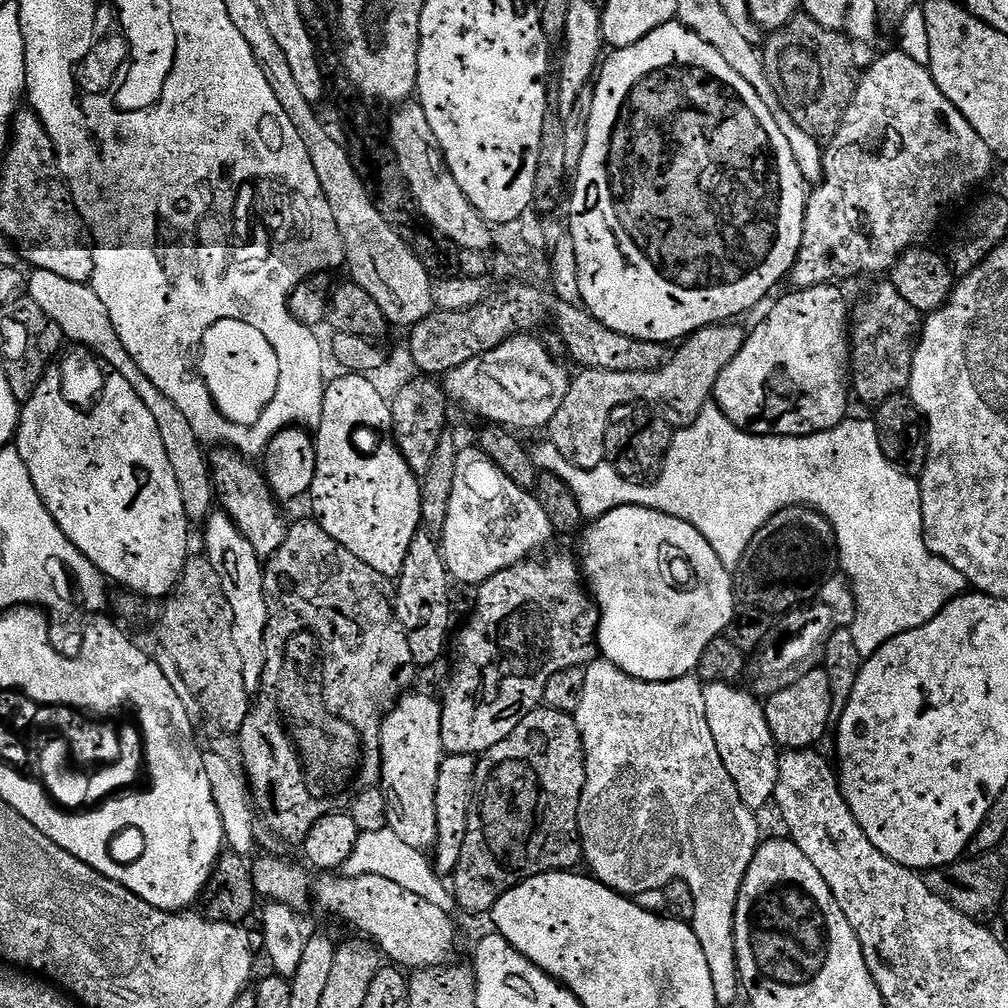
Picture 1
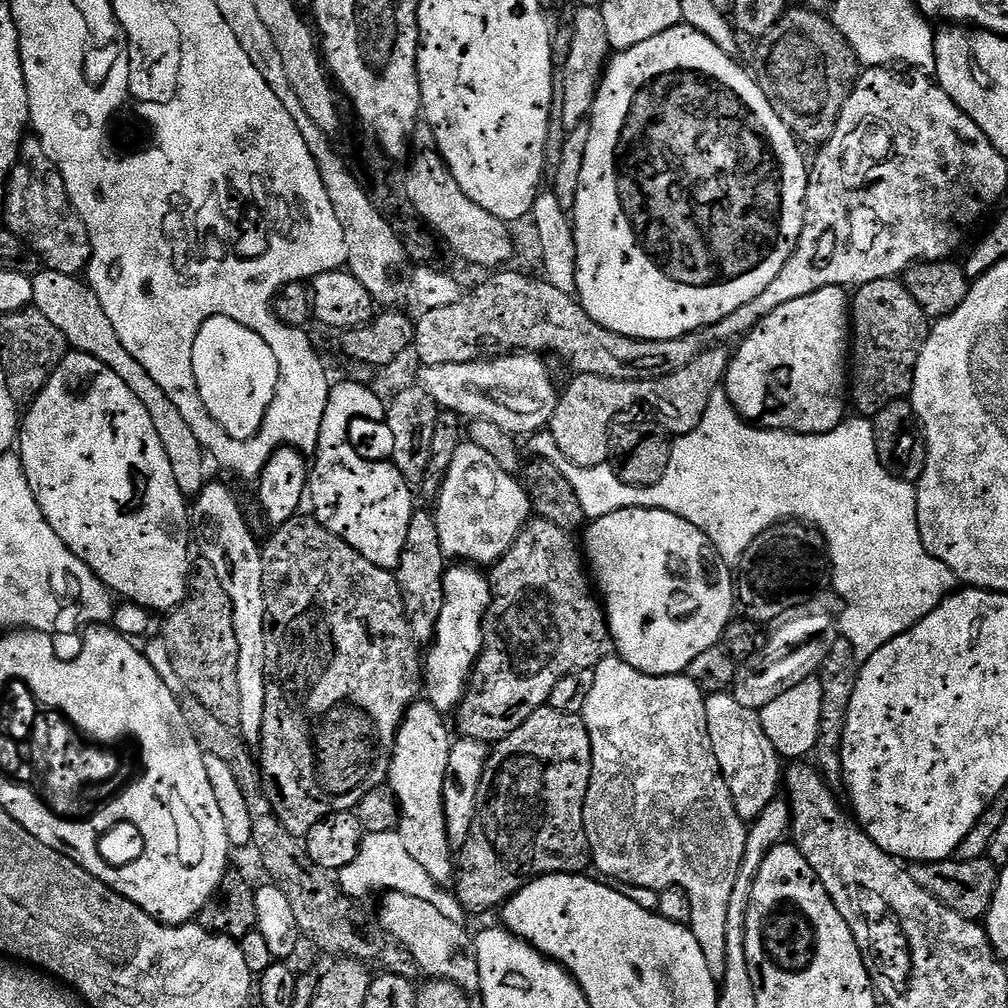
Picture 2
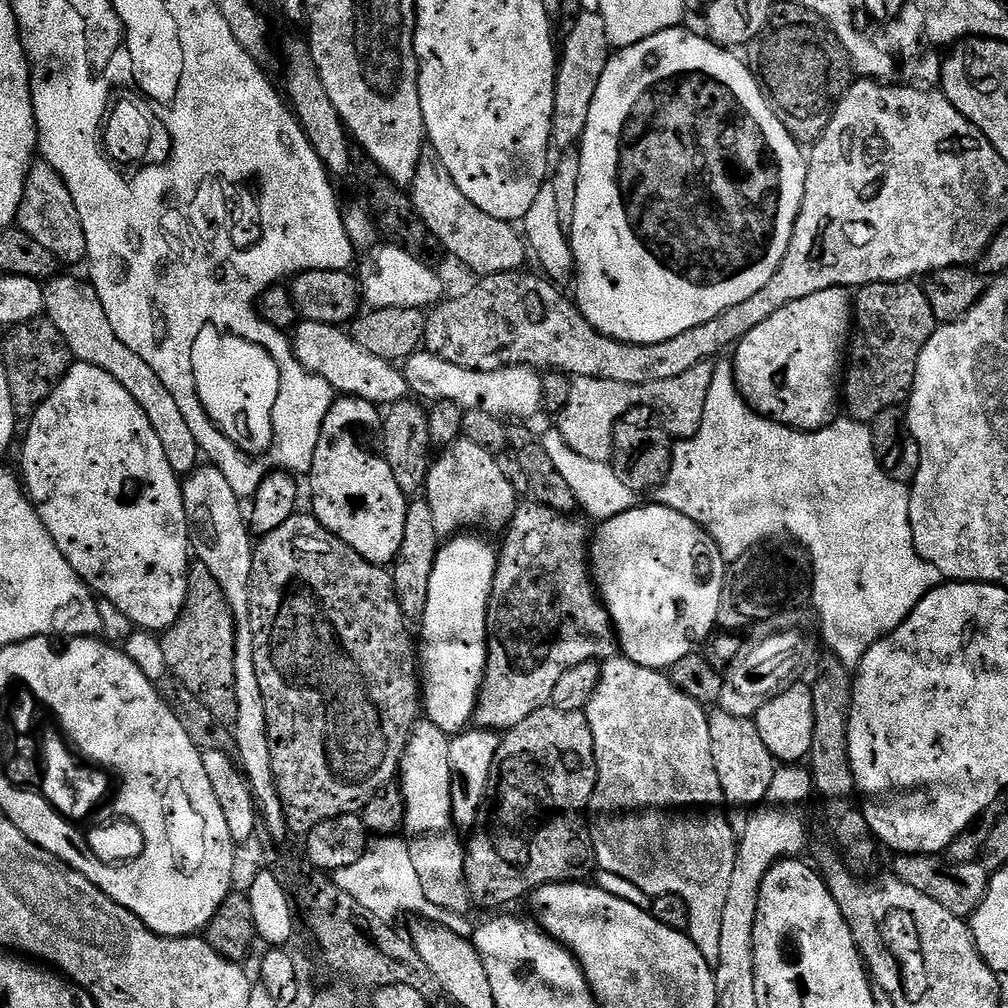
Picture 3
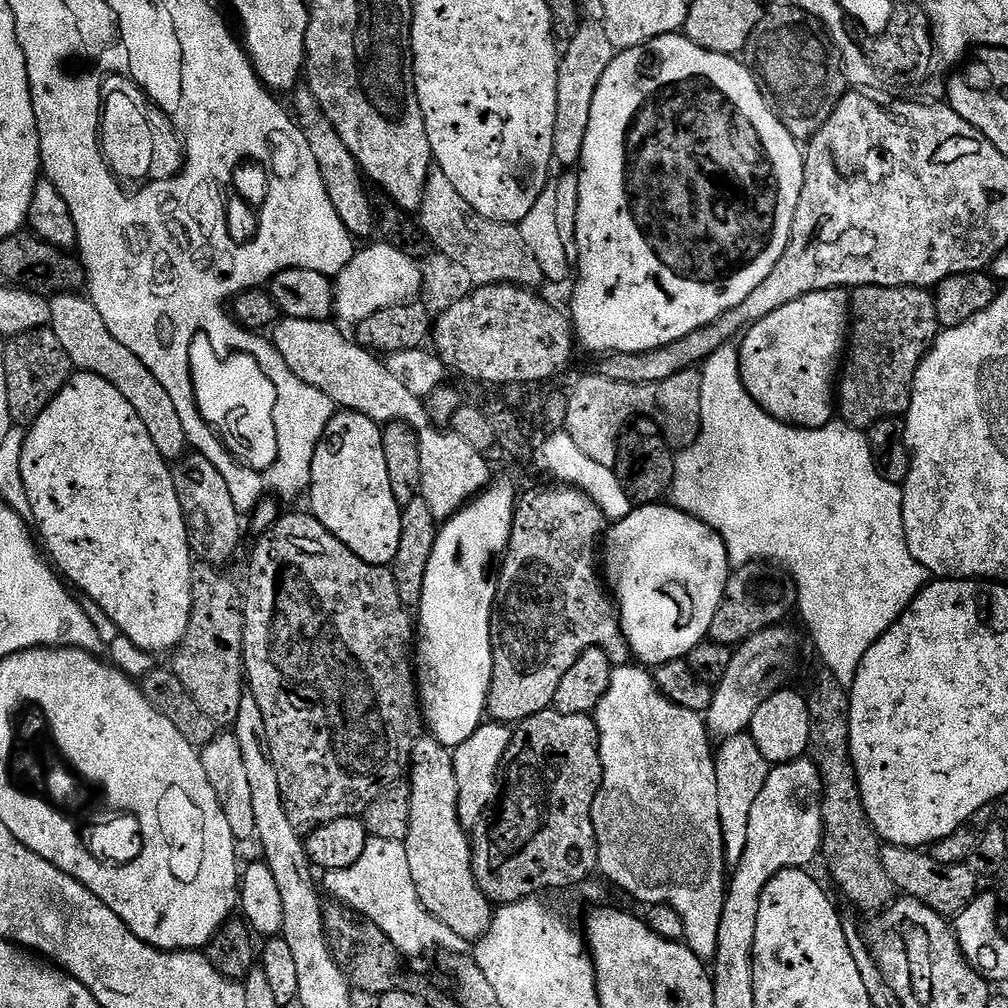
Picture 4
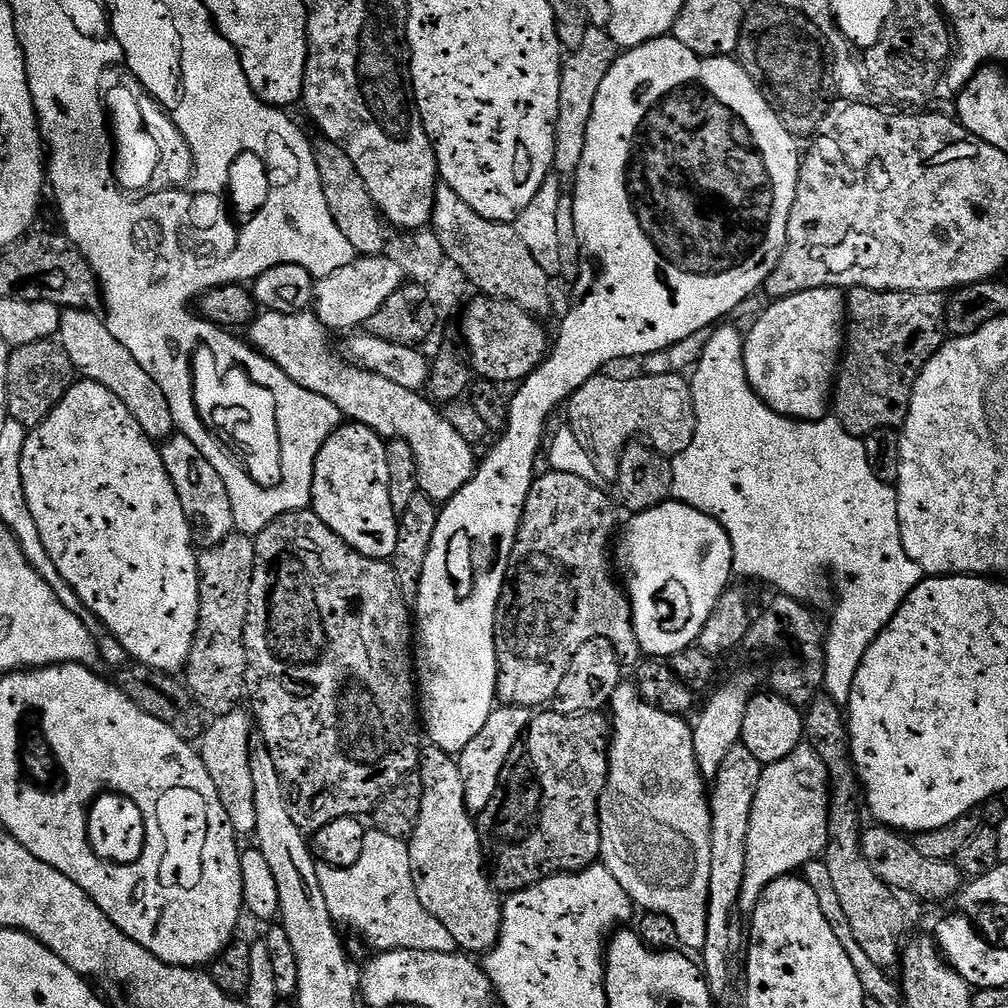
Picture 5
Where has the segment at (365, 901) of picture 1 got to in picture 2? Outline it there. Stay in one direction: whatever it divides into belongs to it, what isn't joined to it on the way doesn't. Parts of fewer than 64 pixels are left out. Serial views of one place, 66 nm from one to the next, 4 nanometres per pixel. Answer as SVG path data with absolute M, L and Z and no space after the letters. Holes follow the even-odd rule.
M390 892L380 904L380 928L401 949L409 952L425 977L433 980L449 980L469 994L479 993L480 975L478 958L473 937L468 936L467 927L458 922L450 922L442 914L439 903L431 904L422 898L414 898L401 892Z

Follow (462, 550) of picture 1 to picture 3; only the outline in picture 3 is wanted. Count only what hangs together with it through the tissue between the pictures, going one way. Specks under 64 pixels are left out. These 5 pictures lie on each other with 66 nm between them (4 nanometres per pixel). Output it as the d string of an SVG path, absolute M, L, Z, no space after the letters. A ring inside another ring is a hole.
M466 439L456 440L441 456L433 459L428 469L426 499L430 510L434 510L434 530L441 538L451 538L465 530L484 530L480 528L507 529L508 523L516 513L518 497L516 488L508 481L506 473L500 469L500 464L493 453L482 450L482 446L474 446L474 442Z

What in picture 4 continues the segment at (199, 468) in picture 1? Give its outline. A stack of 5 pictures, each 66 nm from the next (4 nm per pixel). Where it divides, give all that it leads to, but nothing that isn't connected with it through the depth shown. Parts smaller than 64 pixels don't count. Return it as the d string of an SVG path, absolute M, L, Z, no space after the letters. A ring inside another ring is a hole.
M62 292L51 297L50 327L54 334L58 334L58 342L62 342L66 354L70 354L73 369L98 374L98 378L106 378L106 382L110 382L110 386L115 386L126 397L126 402L134 406L138 418L142 418L142 423L146 425L146 431L154 441L154 446L158 446L158 454L162 454L169 462L175 462L189 451L186 429L182 427L182 418L178 418L178 409L175 408L170 394L166 394L166 386L162 386L162 382L158 382L158 378L154 378L154 374L150 374L150 370L146 370L146 366L142 366L142 362L134 358L134 354L130 354L130 350L126 350L126 346L122 346L122 342L118 342L114 334L110 334L106 321L102 318L102 314L98 314L91 298L76 292Z

